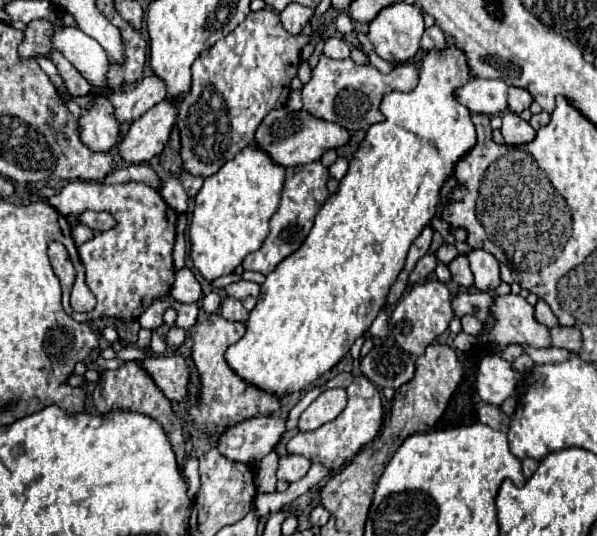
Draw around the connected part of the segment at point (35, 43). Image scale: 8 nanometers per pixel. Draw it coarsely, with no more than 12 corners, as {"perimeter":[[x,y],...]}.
{"perimeter":[[30,23],[20,45],[22,57],[50,57],[50,27]]}

